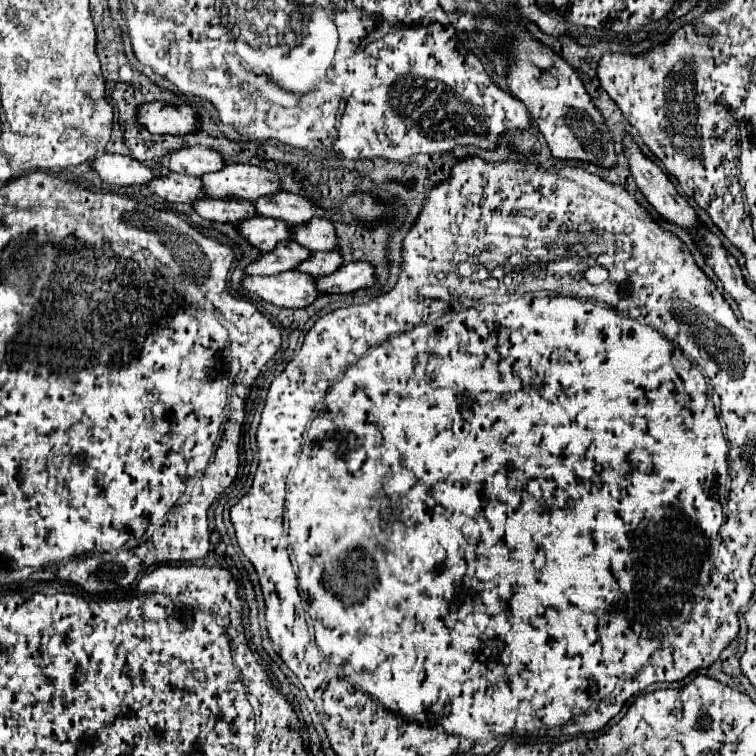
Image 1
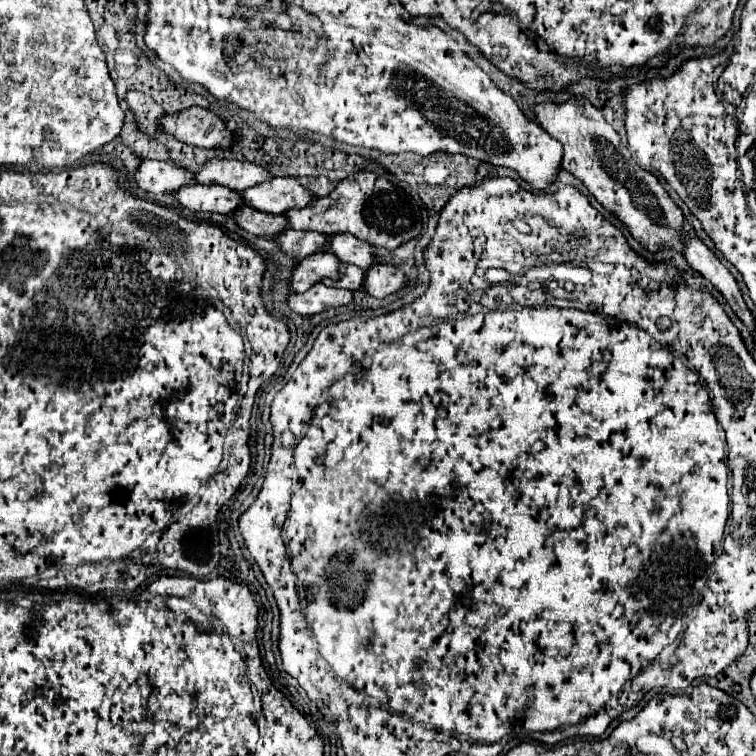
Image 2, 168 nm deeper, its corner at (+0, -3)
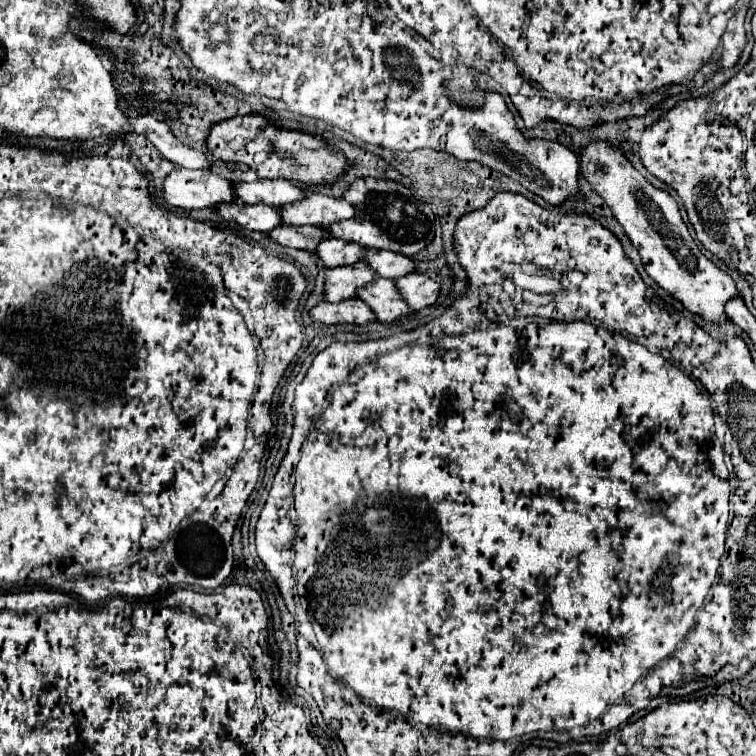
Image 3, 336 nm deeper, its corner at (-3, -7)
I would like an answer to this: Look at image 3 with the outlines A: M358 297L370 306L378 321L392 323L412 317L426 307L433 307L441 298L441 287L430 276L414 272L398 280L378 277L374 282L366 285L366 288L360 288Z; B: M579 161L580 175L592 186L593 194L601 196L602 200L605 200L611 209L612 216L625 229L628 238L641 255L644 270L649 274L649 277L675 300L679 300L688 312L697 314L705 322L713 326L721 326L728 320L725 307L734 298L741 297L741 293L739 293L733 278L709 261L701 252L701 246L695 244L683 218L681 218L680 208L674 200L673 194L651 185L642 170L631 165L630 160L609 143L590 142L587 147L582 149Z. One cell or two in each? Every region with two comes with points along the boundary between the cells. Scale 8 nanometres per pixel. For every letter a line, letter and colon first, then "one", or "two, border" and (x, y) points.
A: two, border (395, 280), (400, 296), (417, 311)
B: one

